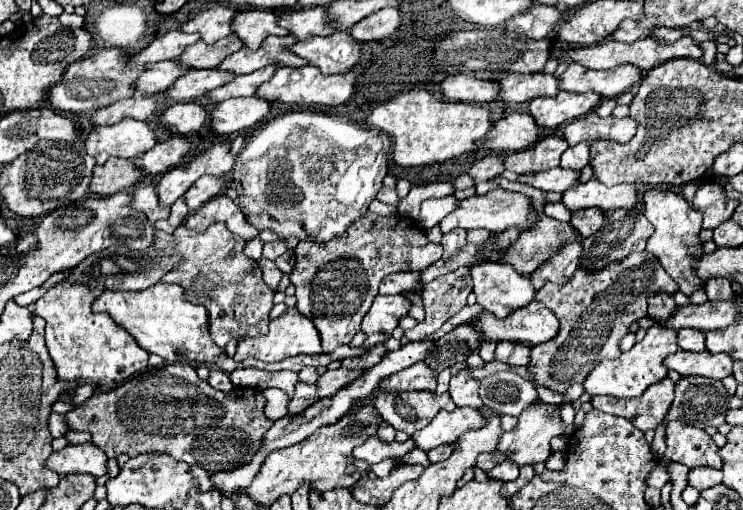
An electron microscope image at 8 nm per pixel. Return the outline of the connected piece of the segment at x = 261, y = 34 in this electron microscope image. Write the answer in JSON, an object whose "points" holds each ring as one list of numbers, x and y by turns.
{"points":[[261,9,239,11,233,17,231,31,241,39,243,47,249,47,253,51,257,51,257,47,261,47,261,43,269,35,279,35,279,37,289,35,289,31,277,25,277,15,273,11,261,11]]}

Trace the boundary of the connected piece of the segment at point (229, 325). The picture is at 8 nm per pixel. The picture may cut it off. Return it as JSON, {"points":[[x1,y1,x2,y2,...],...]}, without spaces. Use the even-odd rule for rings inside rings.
{"points":[[215,223,203,233,181,225,171,235,165,231,157,231,155,237,157,239,153,247,163,249,167,255,183,255,183,263,167,273,161,281,181,285,185,289,185,299,207,307,211,327,209,331,219,347,225,347,229,339,265,335,265,331,269,329,269,313,275,305,275,291,265,285,257,261,243,253,245,239,233,235,225,227,225,223]]}

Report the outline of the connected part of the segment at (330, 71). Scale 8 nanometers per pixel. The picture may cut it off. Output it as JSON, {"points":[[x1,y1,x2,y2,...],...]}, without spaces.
{"points":[[333,33,309,41,297,41,293,53,307,59,309,65,321,69,323,75,335,75,349,71,359,59,359,43,349,33]]}

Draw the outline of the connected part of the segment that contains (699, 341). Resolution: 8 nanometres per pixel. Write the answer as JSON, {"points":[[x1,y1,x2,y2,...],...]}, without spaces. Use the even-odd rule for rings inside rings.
{"points":[[681,329,679,347,685,351,693,351,693,353,705,351,705,333,699,329]]}

